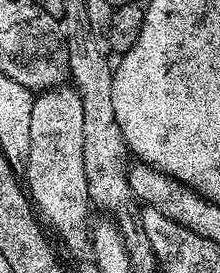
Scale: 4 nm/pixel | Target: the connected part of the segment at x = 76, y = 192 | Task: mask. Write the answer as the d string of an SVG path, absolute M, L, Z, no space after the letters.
M62 86L38 92L33 100L30 156L23 169L24 187L38 217L57 231L58 238L73 252L84 248L86 251L91 244L91 203L83 170L82 99L74 87Z

